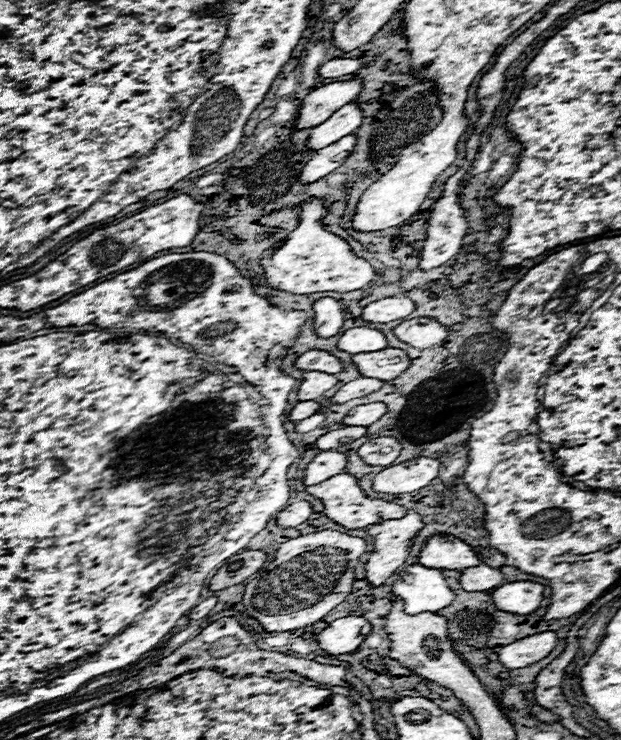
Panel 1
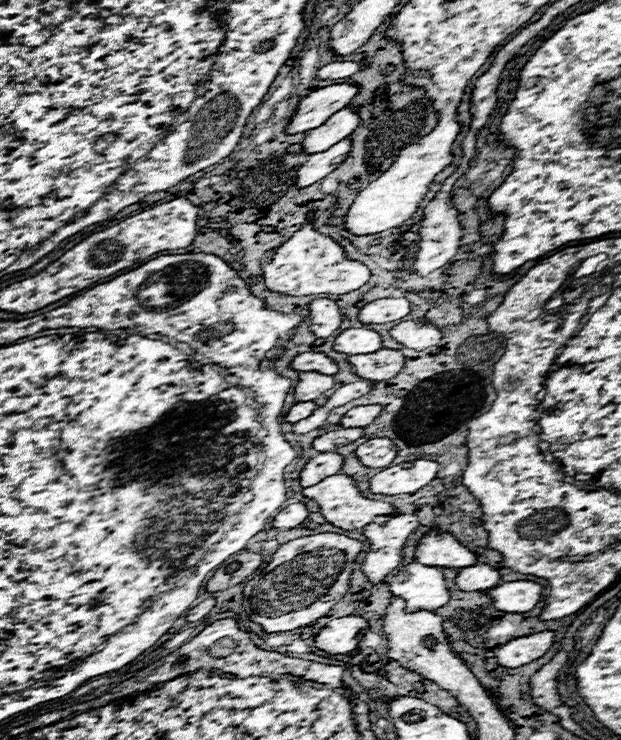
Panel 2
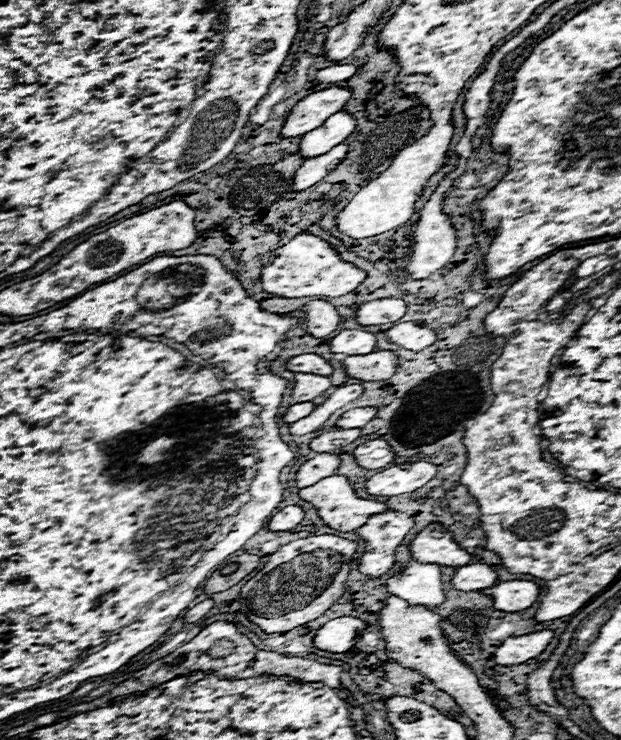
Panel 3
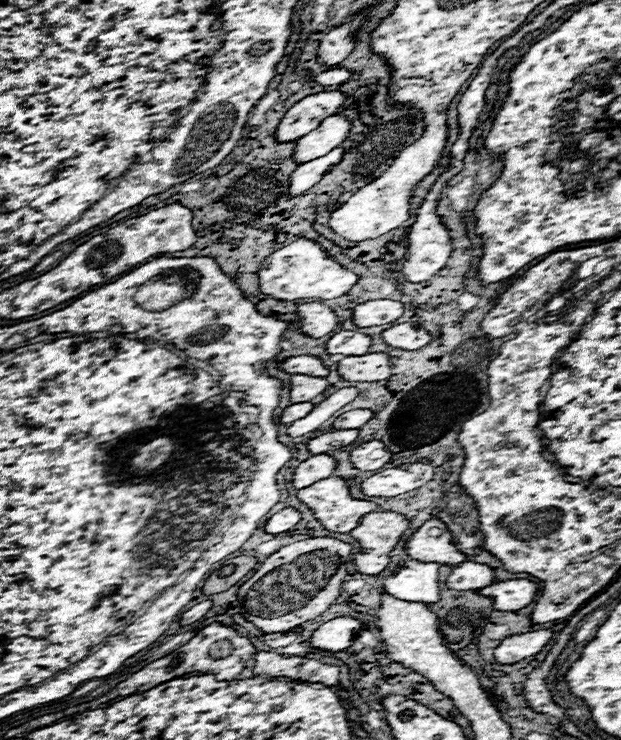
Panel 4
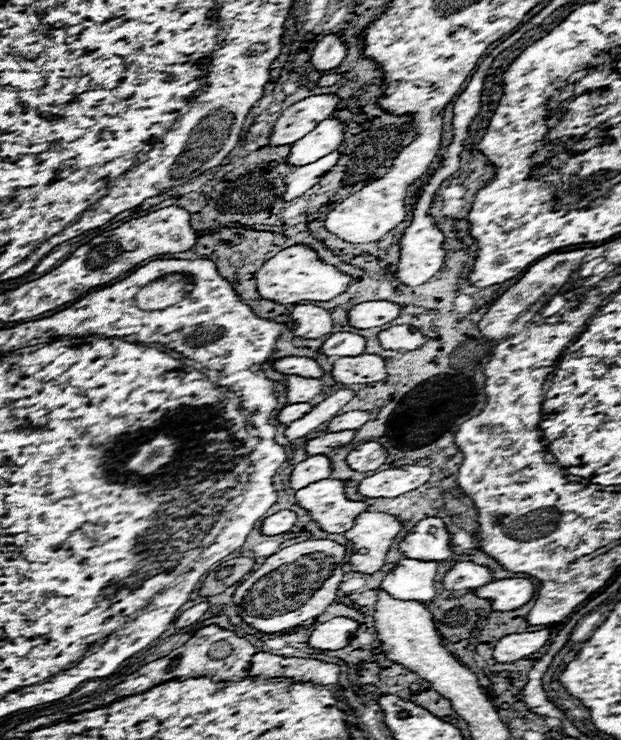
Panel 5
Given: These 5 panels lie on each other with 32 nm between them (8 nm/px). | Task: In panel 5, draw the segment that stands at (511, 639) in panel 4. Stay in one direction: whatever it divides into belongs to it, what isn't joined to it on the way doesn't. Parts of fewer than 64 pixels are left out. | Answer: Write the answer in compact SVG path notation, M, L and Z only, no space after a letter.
M536 630L536 632L504 636L494 646L494 660L500 664L510 664L510 662L528 658L534 652L538 652L550 640L550 636L552 636L550 630Z

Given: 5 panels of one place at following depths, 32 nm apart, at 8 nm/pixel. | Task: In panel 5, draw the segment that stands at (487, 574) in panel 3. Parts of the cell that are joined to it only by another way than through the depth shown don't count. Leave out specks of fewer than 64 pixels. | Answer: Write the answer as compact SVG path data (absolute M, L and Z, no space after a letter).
M464 560L464 562L454 564L448 570L442 584L446 590L476 590L484 584L490 584L492 580L494 580L492 572L486 566Z

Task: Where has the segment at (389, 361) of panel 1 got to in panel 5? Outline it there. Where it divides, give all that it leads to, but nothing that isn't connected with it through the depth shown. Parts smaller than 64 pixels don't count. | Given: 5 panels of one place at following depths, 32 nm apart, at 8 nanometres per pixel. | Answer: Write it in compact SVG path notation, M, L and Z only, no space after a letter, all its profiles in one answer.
M378 354L346 356L334 362L334 378L342 384L368 384L388 378L386 360Z

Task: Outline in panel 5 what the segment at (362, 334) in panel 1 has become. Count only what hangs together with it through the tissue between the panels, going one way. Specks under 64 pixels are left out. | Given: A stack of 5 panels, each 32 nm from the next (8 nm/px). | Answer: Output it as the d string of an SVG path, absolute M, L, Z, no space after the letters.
M336 332L322 344L322 352L326 356L358 356L364 350L366 338L352 332Z

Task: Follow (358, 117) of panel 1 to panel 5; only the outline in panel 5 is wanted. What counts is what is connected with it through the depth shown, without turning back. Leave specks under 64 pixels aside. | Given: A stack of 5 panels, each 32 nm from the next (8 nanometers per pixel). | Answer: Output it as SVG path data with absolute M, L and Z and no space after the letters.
M326 118L324 122L318 124L318 128L314 128L304 138L294 142L288 162L298 168L300 164L310 164L320 156L326 156L328 152L336 150L342 144L344 130L346 130L346 124L342 120Z

